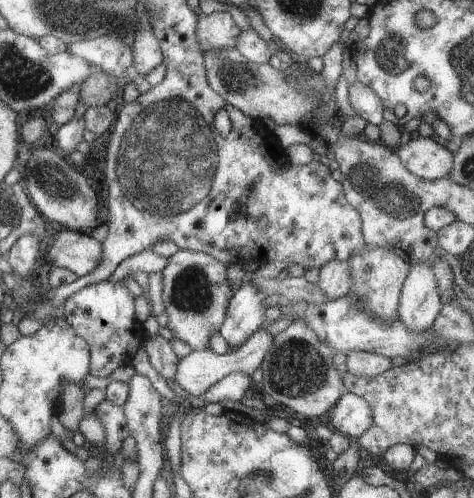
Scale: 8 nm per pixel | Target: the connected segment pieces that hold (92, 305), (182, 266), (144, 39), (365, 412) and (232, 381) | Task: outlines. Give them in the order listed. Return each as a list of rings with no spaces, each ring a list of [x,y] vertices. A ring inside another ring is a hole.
[[[100,281],[71,294],[62,305],[65,321],[88,345],[90,364],[88,374],[108,377],[116,368],[130,365],[145,334],[134,318],[134,299],[121,281]]]
[[[178,249],[173,256],[166,259],[162,275],[162,302],[167,314],[168,328],[173,338],[187,343],[191,350],[199,351],[208,348],[208,338],[213,331],[219,331],[231,290],[227,285],[226,268],[215,258],[198,251]]]
[[[149,30],[135,34],[131,52],[132,65],[137,74],[143,78],[162,62],[158,41]]]
[[[348,392],[342,393],[327,414],[328,428],[347,438],[362,436],[372,422],[372,411],[363,398]]]
[[[230,373],[217,383],[209,386],[199,396],[205,404],[220,403],[222,400],[243,401],[244,392],[249,388],[251,378],[242,373]]]

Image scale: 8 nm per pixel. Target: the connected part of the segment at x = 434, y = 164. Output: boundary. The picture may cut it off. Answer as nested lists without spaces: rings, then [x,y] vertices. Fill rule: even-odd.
[[[425,131],[414,134],[410,142],[399,144],[393,152],[410,174],[425,181],[435,181],[442,177],[448,177],[451,171],[452,154],[434,142]]]

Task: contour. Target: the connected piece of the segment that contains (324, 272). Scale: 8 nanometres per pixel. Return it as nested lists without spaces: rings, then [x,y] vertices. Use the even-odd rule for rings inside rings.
[[[330,261],[319,268],[316,284],[328,301],[348,294],[351,286],[349,268],[346,261]]]

